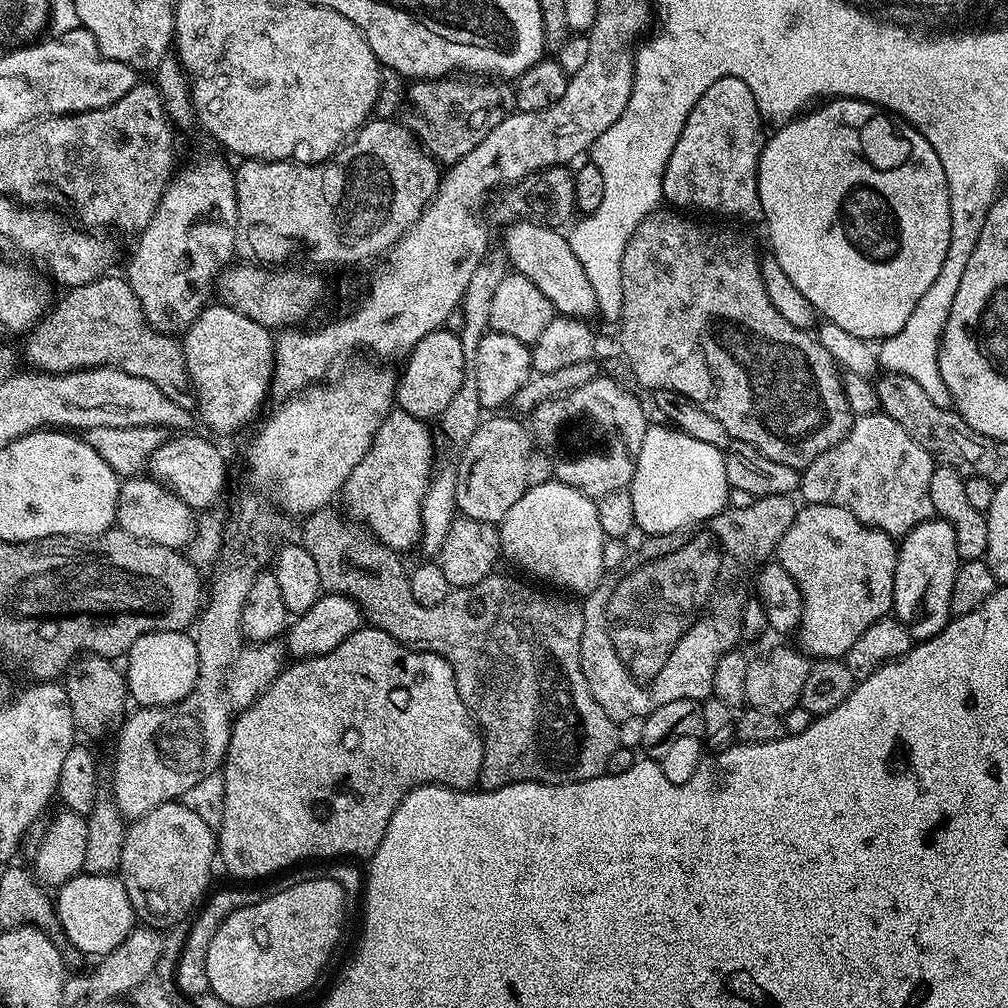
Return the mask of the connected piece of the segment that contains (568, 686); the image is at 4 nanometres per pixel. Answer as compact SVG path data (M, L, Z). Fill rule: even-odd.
M336 506L319 508L317 512L312 512L308 516L303 517L301 524L304 525L301 526L300 536L298 536L299 543L303 544L306 550L310 550L311 556L314 557L314 563L318 565L318 578L320 579L321 589L325 593L333 592L353 600L363 610L364 619L371 627L382 629L383 632L393 636L400 644L405 644L405 642L434 642L438 646L446 646L448 632L446 632L446 638L444 638L444 626L446 626L446 630L450 626L450 648L435 648L435 650L438 650L439 656L446 658L446 662L450 662L450 666L454 670L454 682L458 686L458 694L469 712L472 713L472 718L480 729L480 735L484 738L484 757L482 758L482 770L480 771L480 779L478 781L481 789L491 790L493 788L501 788L502 786L510 786L511 784L527 783L577 784L583 780L592 780L596 776L602 776L607 773L610 754L614 754L614 750L621 747L618 724L617 721L608 717L606 710L602 710L602 706L598 706L598 702L594 702L594 694L582 674L580 647L582 646L584 609L579 603L575 604L572 601L575 599L569 598L564 594L553 594L551 591L548 591L549 593L539 592L538 589L531 588L530 585L523 584L522 581L515 580L512 576L493 574L482 578L482 582L474 582L474 586L452 588L448 596L442 598L442 602L438 602L438 606L418 606L418 602L414 602L414 594L410 594L410 586L406 579L406 567L404 568L403 562L396 557L399 555L393 549L380 543L371 532L353 523L339 507L337 508Z

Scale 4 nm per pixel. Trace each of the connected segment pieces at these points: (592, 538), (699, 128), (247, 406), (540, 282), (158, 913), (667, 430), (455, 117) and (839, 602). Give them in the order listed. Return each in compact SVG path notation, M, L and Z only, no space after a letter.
M551 478L542 485L529 487L528 491L510 506L506 518L500 521L500 551L503 559L513 560L520 568L525 568L532 576L545 580L556 590L568 594L587 594L605 579L606 571L602 564L602 548L606 539L602 525L598 522L596 500L577 488L566 486L562 481Z
M719 80L698 98L694 110L682 126L682 134L670 154L670 162L662 178L663 199L677 209L697 208L700 212L717 212L720 216L737 216L740 220L757 220L763 217L762 202L758 194L756 171L760 161L760 152L764 148L766 125L760 118L758 102L750 94L750 86L741 80Z
M212 302L182 333L182 347L194 393L194 408L199 423L201 420L209 433L238 431L263 406L264 399L269 399L274 336L265 325L227 304Z
M523 218L509 223L505 228L508 229L504 232L502 251L509 265L530 278L530 282L534 282L534 286L538 286L538 290L550 298L553 309L561 317L589 318L597 315L594 286L590 286L590 278L586 278L582 262L574 258L574 250L570 250L570 242L563 231Z
M181 802L162 804L145 816L131 821L122 842L118 875L132 903L133 913L152 926L172 924L175 920L182 919L192 907L191 912L205 899L209 891L208 883L212 880L212 859L215 861L217 856L217 833Z
M660 424L649 426L642 438L630 485L636 527L649 537L668 536L683 528L703 525L728 507L725 453L710 446L710 442L698 442L690 434Z
M453 74L447 78L435 80L418 80L407 89L406 108L412 111L412 117L406 120L413 136L420 141L420 147L433 160L444 166L457 164L463 156L470 154L502 118L506 118L516 108L516 94L513 85L496 78L461 78Z
M805 503L797 511L794 522L777 547L777 561L793 578L798 578L799 592L803 602L808 603L808 618L824 618L824 628L832 626L840 638L840 650L847 655L850 646L862 633L881 617L889 615L892 609L894 590L894 570L898 544L893 537L887 536L881 528L863 524L850 510L837 504Z

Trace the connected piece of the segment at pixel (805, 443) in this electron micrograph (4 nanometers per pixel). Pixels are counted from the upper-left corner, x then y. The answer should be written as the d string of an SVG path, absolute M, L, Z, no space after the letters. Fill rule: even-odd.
M657 210L651 212L650 215L644 219L643 224L638 225L630 238L630 242L626 246L626 250L622 254L622 298L624 301L622 302L622 314L618 321L618 327L620 327L620 348L624 351L624 356L628 359L628 364L632 367L632 372L636 375L637 382L640 383L642 387L648 388L647 390L677 392L678 394L682 394L688 400L693 400L696 404L701 405L706 410L706 414L716 416L718 422L722 422L722 426L726 426L728 435L733 441L754 446L762 454L766 454L766 458L770 458L774 462L782 462L782 466L790 466L797 470L807 468L810 462L817 460L822 453L833 448L843 436L848 435L854 419L854 415L847 404L846 394L843 392L841 373L838 371L836 361L833 360L832 355L821 346L820 341L816 339L815 335L809 334L805 329L790 326L790 322L786 322L786 318L782 318L782 314L778 314L778 310L774 310L774 306L770 303L770 298L766 298L766 286L762 286L758 251L756 252L755 246L752 245L742 233L735 232L732 228L719 228L716 224L703 224L700 220L683 220L683 218L680 217L683 215L676 210L668 210L672 212L664 211L665 210Z

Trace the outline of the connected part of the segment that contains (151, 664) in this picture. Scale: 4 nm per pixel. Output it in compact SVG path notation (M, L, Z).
M187 631L142 634L128 647L127 660L128 695L146 708L178 703L190 694L198 678L198 646Z

